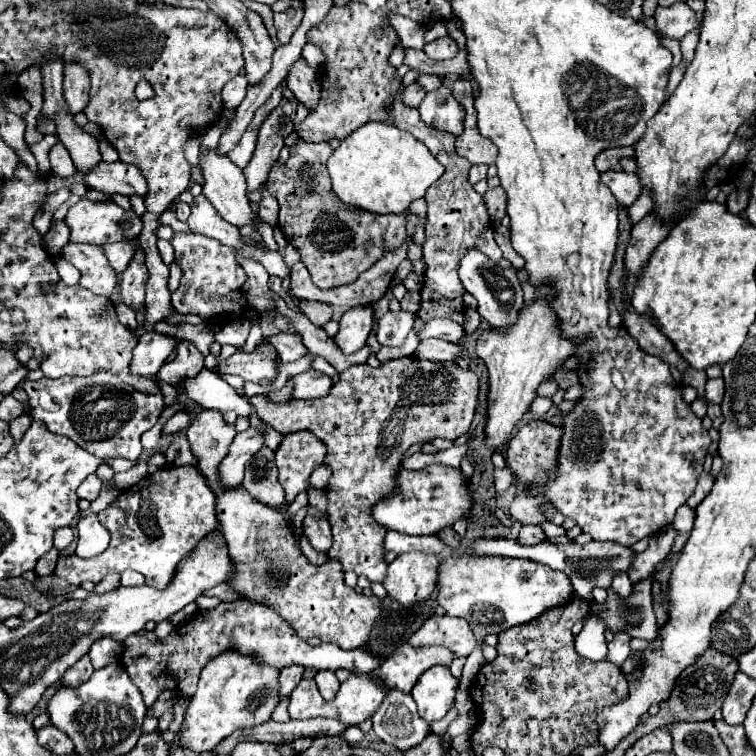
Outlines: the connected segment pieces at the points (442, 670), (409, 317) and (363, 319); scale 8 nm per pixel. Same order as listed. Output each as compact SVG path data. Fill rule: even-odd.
M443 665L429 667L419 677L419 681L415 683L415 687L411 691L411 695L415 697L415 703L417 703L419 715L427 723L443 719L455 703L457 685L459 685L459 681L451 675L449 667L443 667Z
M387 311L381 319L379 319L379 329L377 329L377 341L381 345L389 345L389 347L399 347L407 333L413 329L415 325L415 315L409 311Z
M361 305L359 309L349 309L339 319L339 331L333 341L343 353L357 351L365 345L371 331L371 309L371 305Z

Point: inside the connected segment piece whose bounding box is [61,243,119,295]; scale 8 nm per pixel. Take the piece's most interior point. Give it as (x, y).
(96, 274)

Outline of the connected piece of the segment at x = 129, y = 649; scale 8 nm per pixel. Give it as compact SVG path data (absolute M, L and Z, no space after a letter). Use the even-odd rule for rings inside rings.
M231 601L231 603L219 603L215 609L197 611L191 621L179 625L173 629L173 633L165 639L159 639L155 643L149 643L147 637L135 635L127 637L123 641L123 657L121 663L125 665L131 681L139 687L143 701L147 709L153 707L157 701L157 693L163 689L175 689L179 685L177 677L199 677L203 665L211 655L219 655L221 651L233 647L239 653L253 653L263 663L273 665L277 669L283 669L287 665L303 665L303 667L315 667L315 669L349 669L351 673L369 673L379 667L379 659L367 653L365 649L351 649L345 651L331 643L321 643L317 647L311 647L307 641L301 641L293 629L279 617L275 611L267 609L267 605L257 601Z

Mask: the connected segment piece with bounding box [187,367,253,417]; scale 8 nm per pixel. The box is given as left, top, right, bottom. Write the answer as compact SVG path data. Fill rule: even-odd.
M203 367L197 377L187 381L187 397L193 399L199 407L219 409L219 411L237 411L237 415L249 417L251 407L249 403L235 393L235 389L223 381L213 369Z

